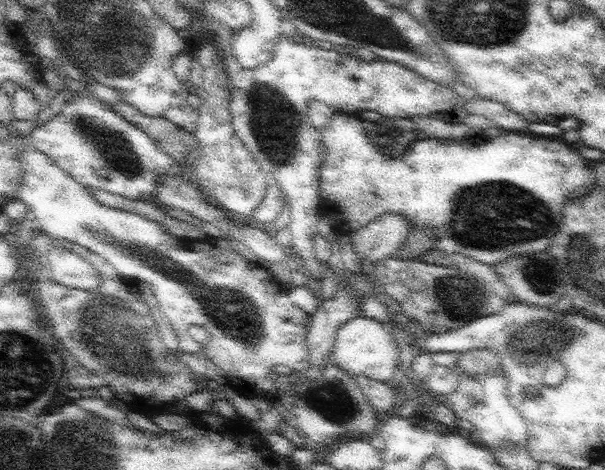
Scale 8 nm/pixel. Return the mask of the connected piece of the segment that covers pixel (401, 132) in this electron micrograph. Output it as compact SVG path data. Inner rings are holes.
M382 118L380 122L373 123L374 127L367 134L386 156L398 159L416 142L418 126L411 119Z

